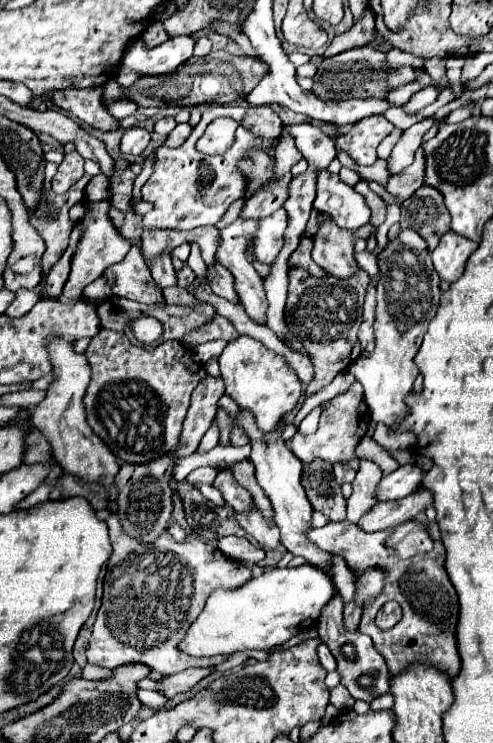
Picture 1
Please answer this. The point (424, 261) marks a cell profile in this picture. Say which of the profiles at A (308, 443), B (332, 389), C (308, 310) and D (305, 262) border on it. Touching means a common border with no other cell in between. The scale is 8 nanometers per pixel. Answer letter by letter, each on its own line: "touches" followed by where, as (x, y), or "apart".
A: touches (364, 399)
B: touches (352, 373)
C: touches (352, 362)
D: apart

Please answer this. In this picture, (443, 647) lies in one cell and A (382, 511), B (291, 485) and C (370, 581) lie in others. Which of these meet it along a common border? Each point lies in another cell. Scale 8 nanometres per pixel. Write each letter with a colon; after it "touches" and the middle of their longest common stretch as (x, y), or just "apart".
A: touches (373, 532)
B: touches (316, 544)
C: touches (382, 581)

